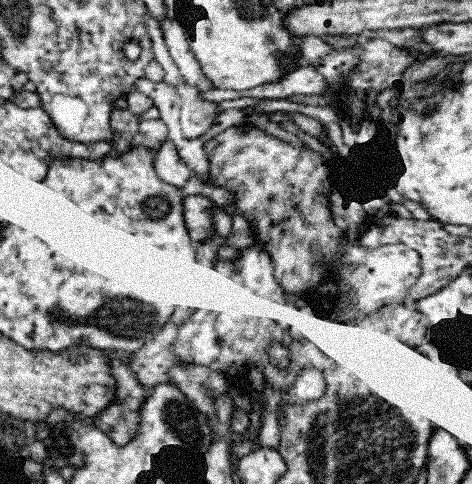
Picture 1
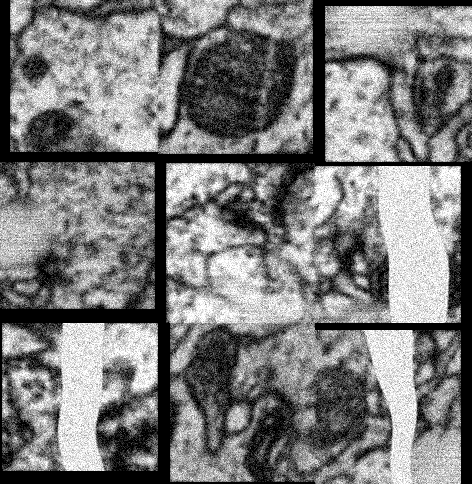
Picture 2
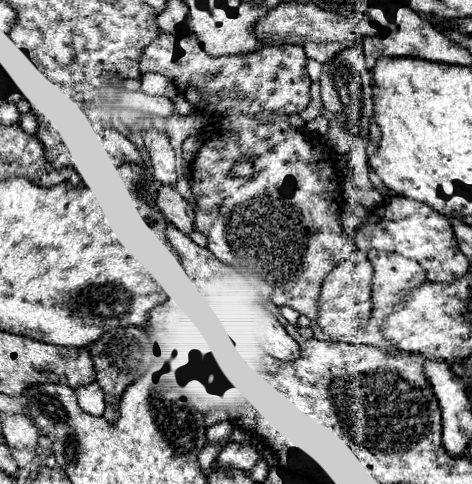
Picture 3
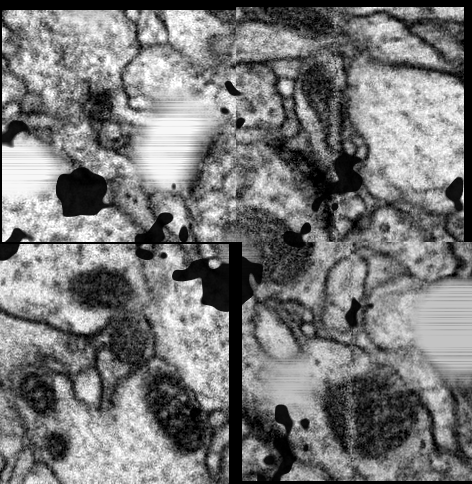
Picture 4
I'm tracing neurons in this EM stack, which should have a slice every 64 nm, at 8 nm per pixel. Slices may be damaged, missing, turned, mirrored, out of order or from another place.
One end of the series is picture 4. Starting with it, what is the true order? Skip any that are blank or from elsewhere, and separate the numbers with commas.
4, 3, 2, 1

